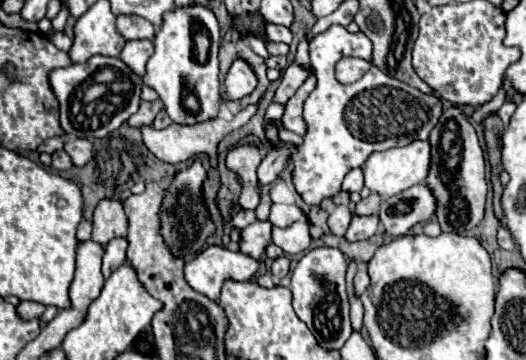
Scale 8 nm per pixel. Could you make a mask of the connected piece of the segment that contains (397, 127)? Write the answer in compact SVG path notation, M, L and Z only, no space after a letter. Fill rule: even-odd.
M330 26L310 40L310 64L316 70L318 84L304 102L304 120L308 132L298 144L294 160L294 186L308 204L320 204L326 196L336 196L346 172L360 168L372 152L406 146L414 140L428 140L430 130L442 114L442 100L434 94L422 94L376 66L354 84L340 84L334 76L338 60L354 56L370 60L372 42L366 34L350 34L342 26Z

